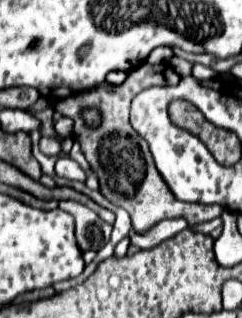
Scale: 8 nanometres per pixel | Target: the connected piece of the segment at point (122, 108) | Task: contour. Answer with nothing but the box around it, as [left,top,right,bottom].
[54,63,222,233]

